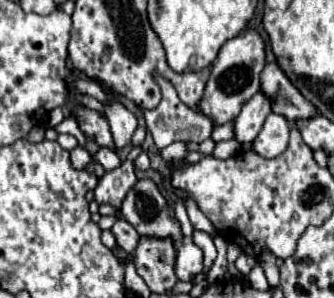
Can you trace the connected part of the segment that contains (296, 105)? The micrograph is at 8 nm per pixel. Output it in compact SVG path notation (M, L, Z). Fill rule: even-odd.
M268 63L260 75L260 91L270 99L272 113L286 117L290 123L302 117L316 117L318 109L286 79L278 65Z

